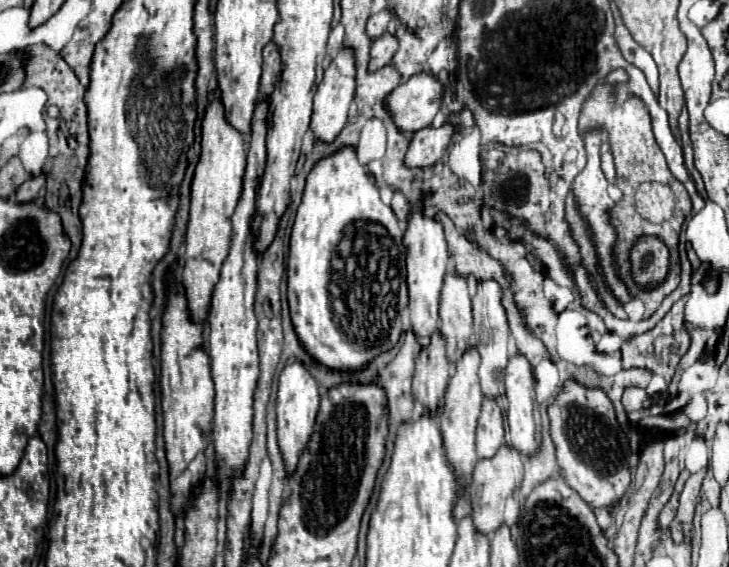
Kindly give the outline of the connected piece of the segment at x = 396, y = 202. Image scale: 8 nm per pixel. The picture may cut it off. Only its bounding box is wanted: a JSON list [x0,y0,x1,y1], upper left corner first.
[391,193,411,221]

